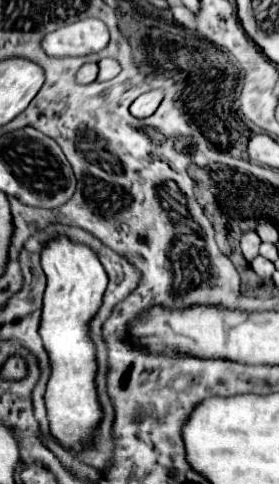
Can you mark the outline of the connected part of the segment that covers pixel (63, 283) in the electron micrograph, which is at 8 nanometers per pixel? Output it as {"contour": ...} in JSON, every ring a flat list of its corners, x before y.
{"contour":[[64,235,50,239,42,249,42,269,48,277,42,307,40,335,44,347,50,353,52,375,46,387,46,407,50,417,52,435,66,447,80,451,82,439,88,439,90,431,102,419,102,409,96,399,96,361,94,343,88,337,88,321,102,305,102,295,108,285,106,271,96,253]]}

